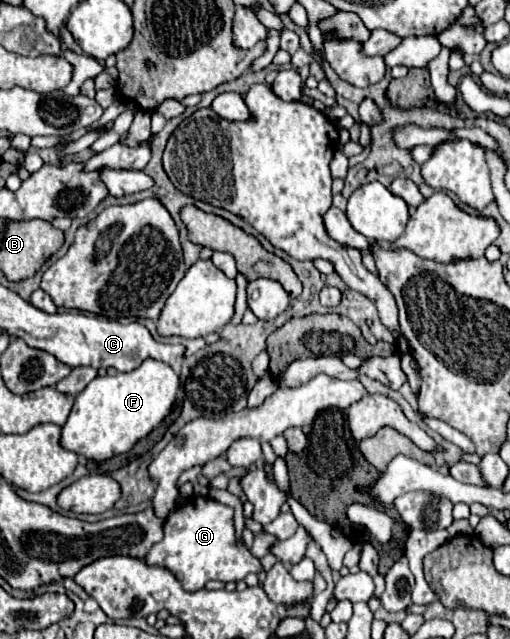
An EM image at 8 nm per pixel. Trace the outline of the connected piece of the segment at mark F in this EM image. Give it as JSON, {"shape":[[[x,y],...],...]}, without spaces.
{"shape":[[[144,360],[132,372],[116,376],[96,376],[82,394],[76,396],[68,422],[62,426],[62,446],[90,460],[108,460],[128,452],[140,438],[146,438],[172,410],[180,388],[180,376],[170,364]]]}

